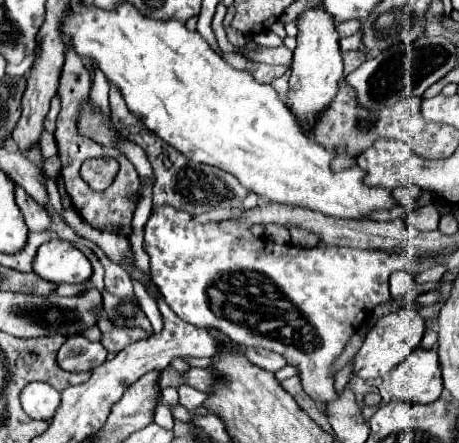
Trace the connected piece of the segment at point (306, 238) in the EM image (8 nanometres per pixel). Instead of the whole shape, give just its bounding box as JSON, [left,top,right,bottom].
[287,226,319,246]

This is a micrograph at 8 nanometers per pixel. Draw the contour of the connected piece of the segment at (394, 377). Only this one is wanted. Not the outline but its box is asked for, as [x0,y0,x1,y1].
[387,348,443,404]

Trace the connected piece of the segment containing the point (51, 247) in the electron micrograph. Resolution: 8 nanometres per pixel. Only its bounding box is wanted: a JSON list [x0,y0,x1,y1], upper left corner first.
[33,240,93,284]

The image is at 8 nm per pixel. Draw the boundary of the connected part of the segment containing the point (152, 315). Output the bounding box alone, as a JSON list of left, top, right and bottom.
[135,282,163,334]

